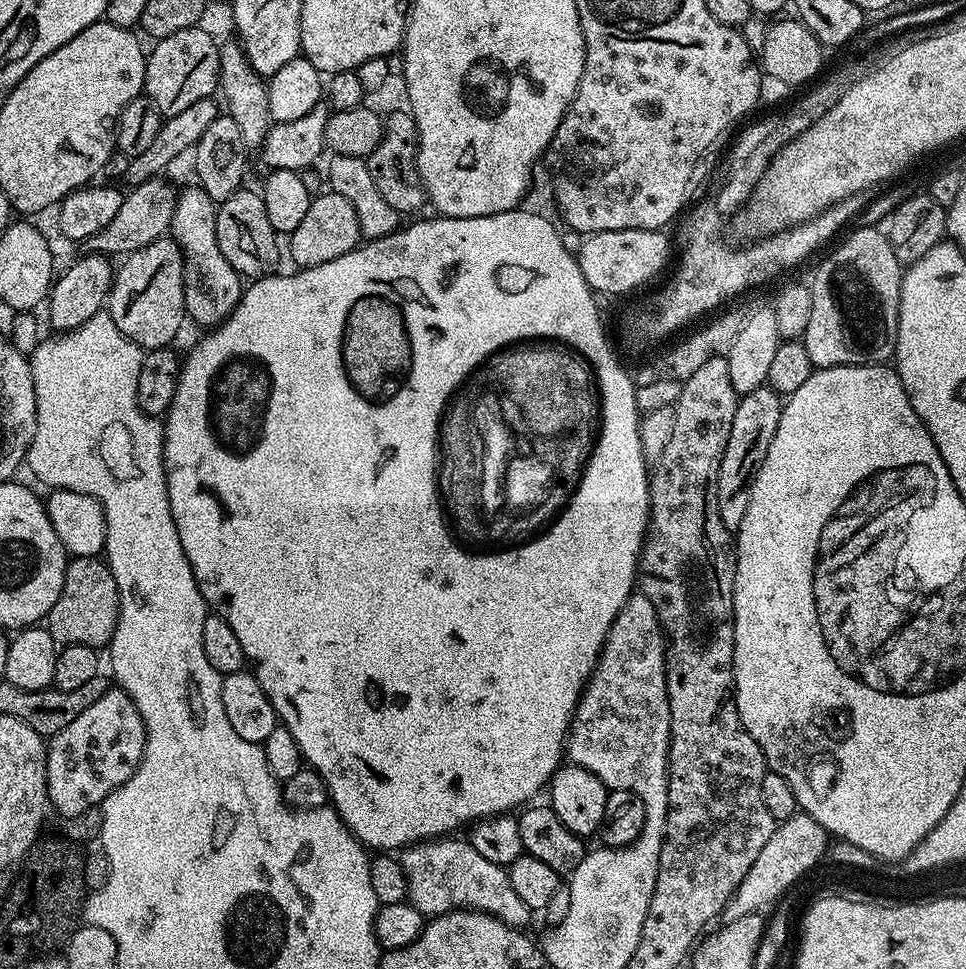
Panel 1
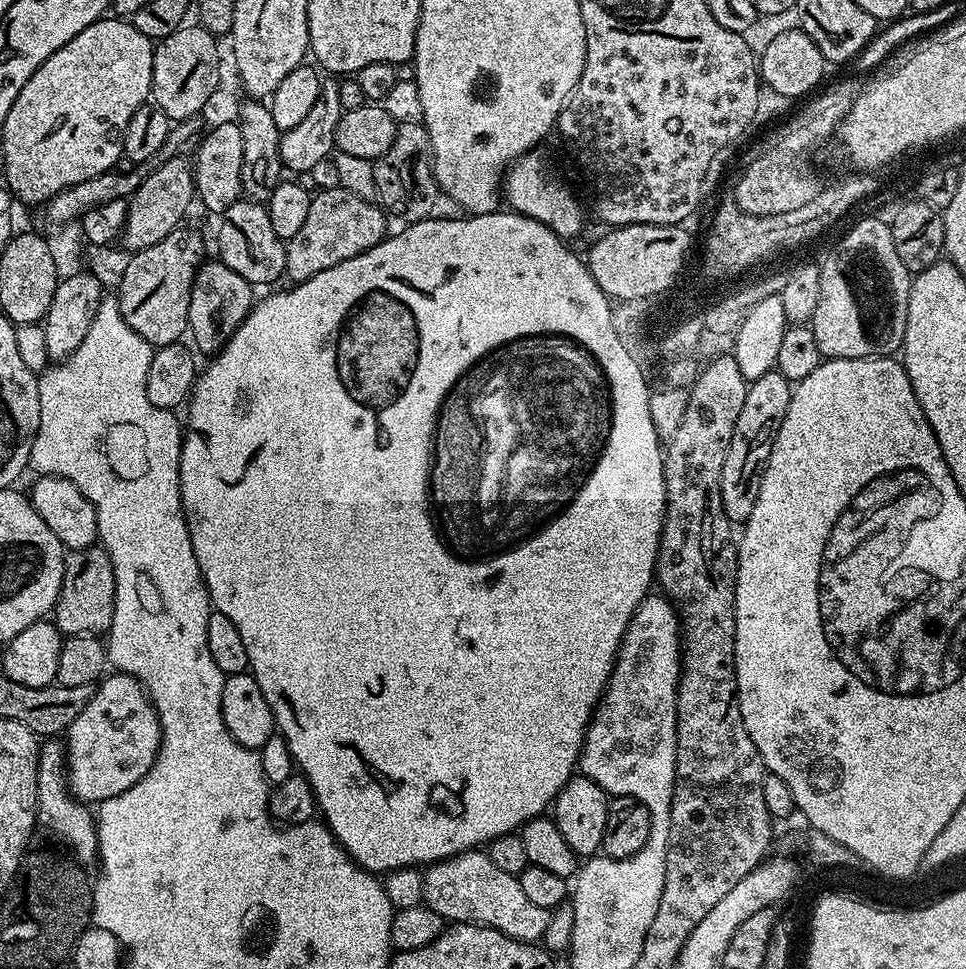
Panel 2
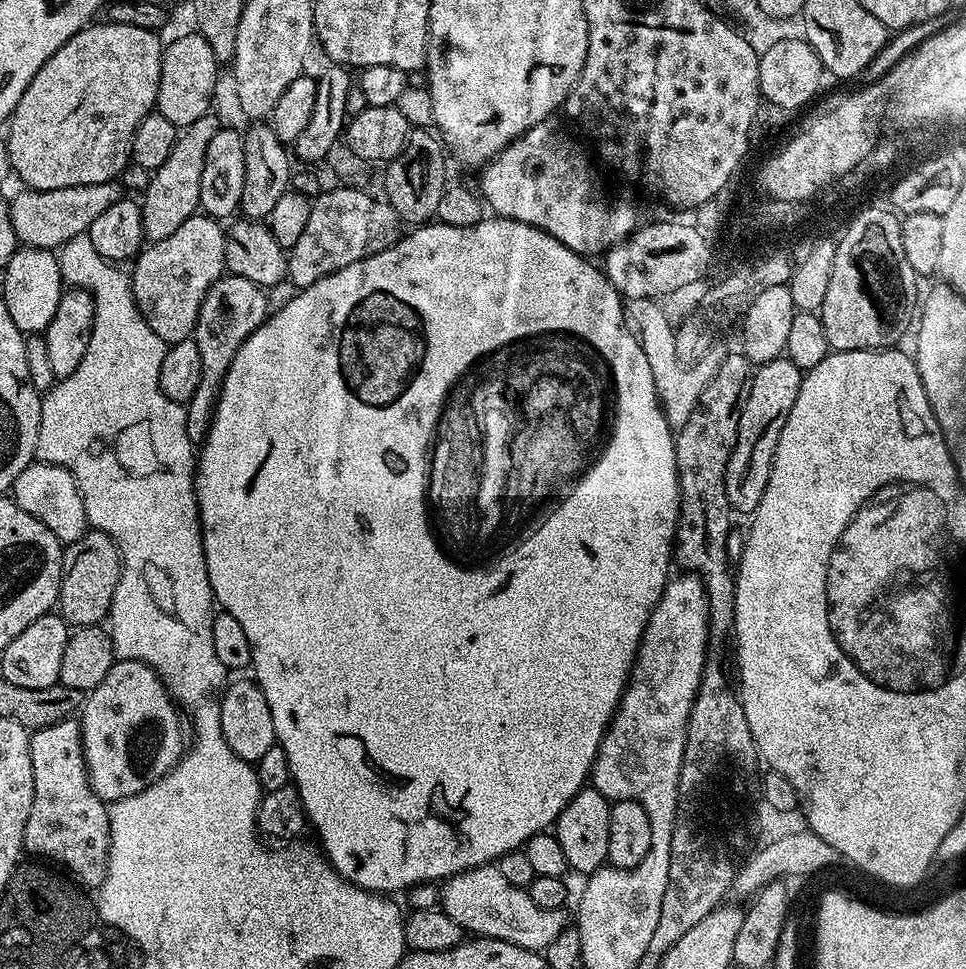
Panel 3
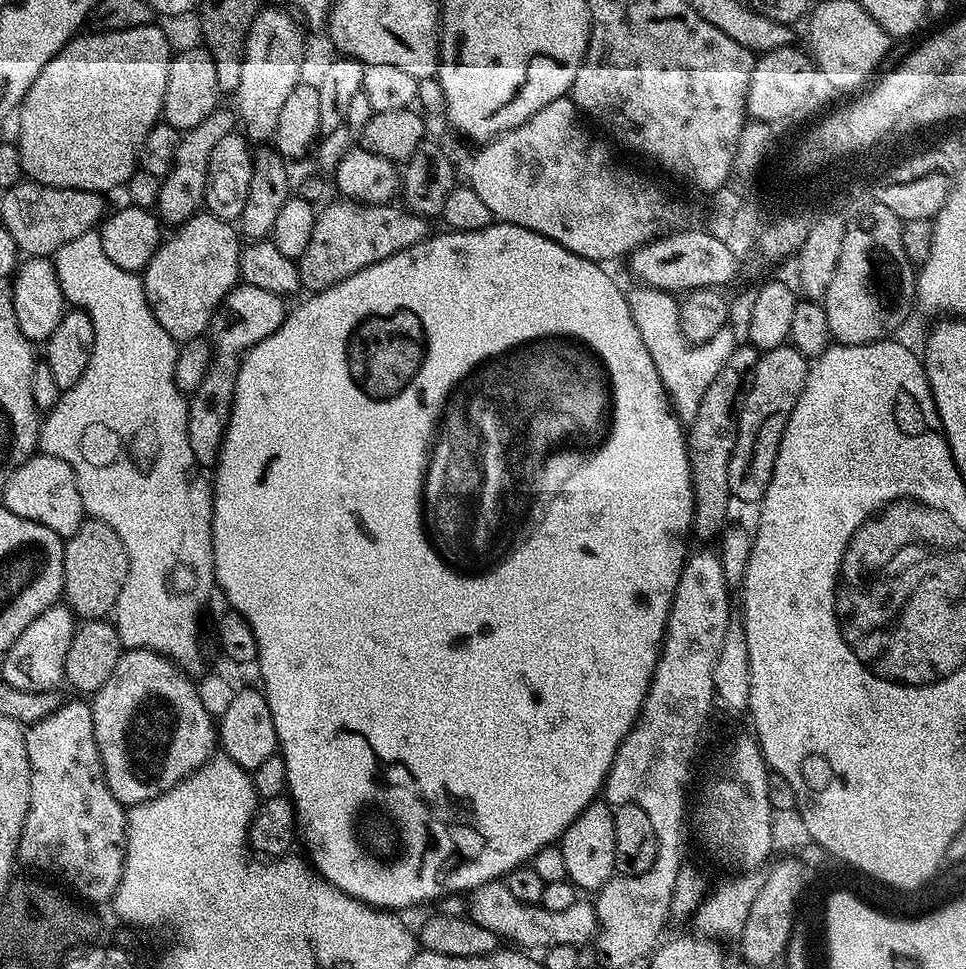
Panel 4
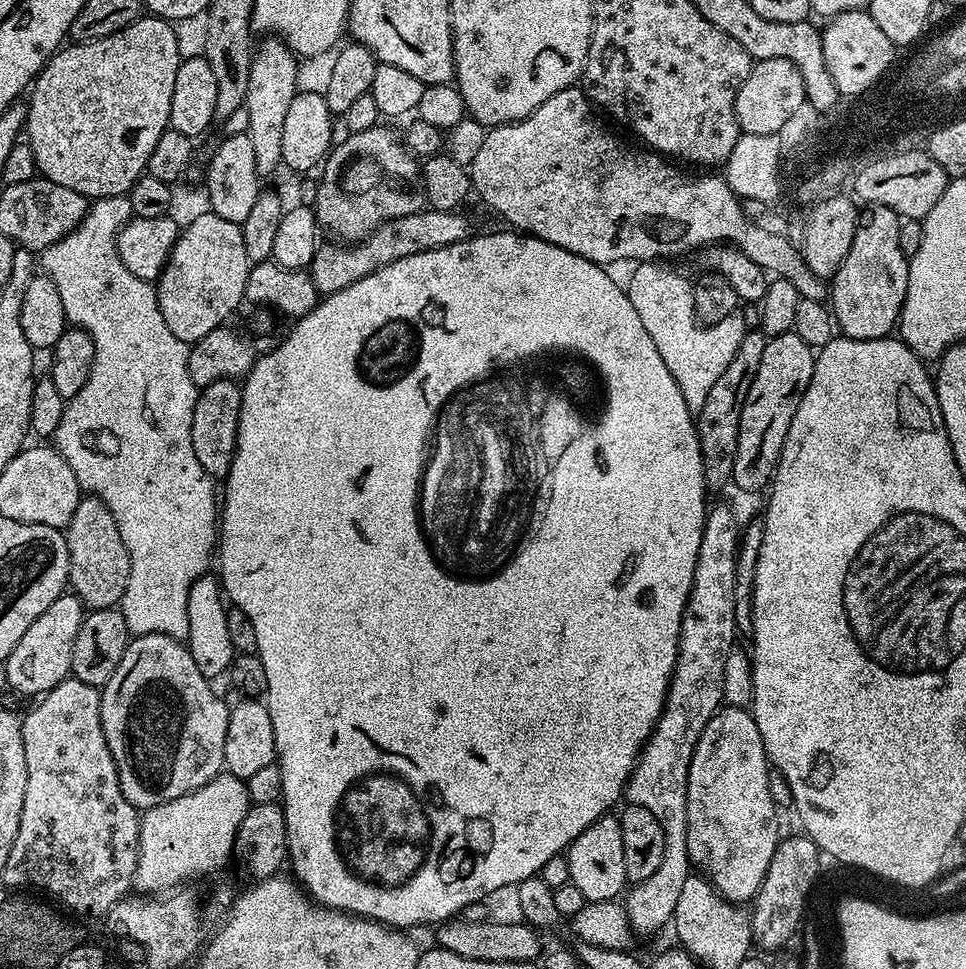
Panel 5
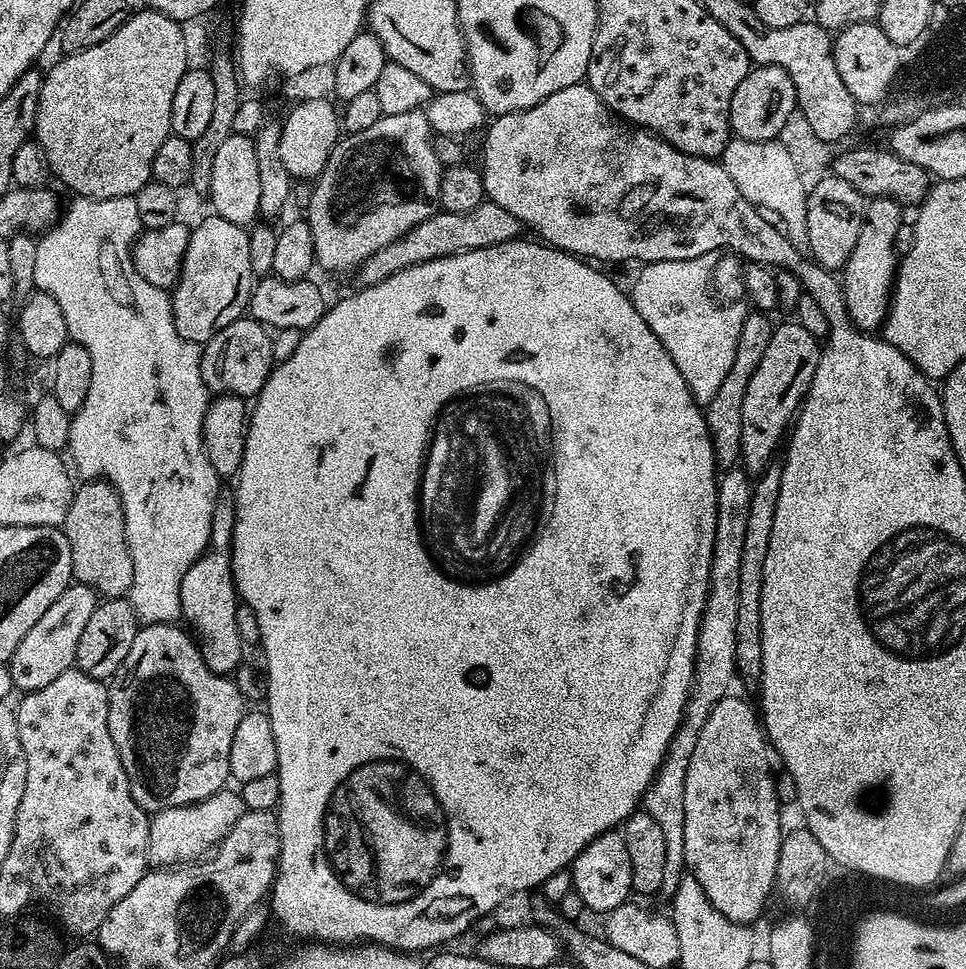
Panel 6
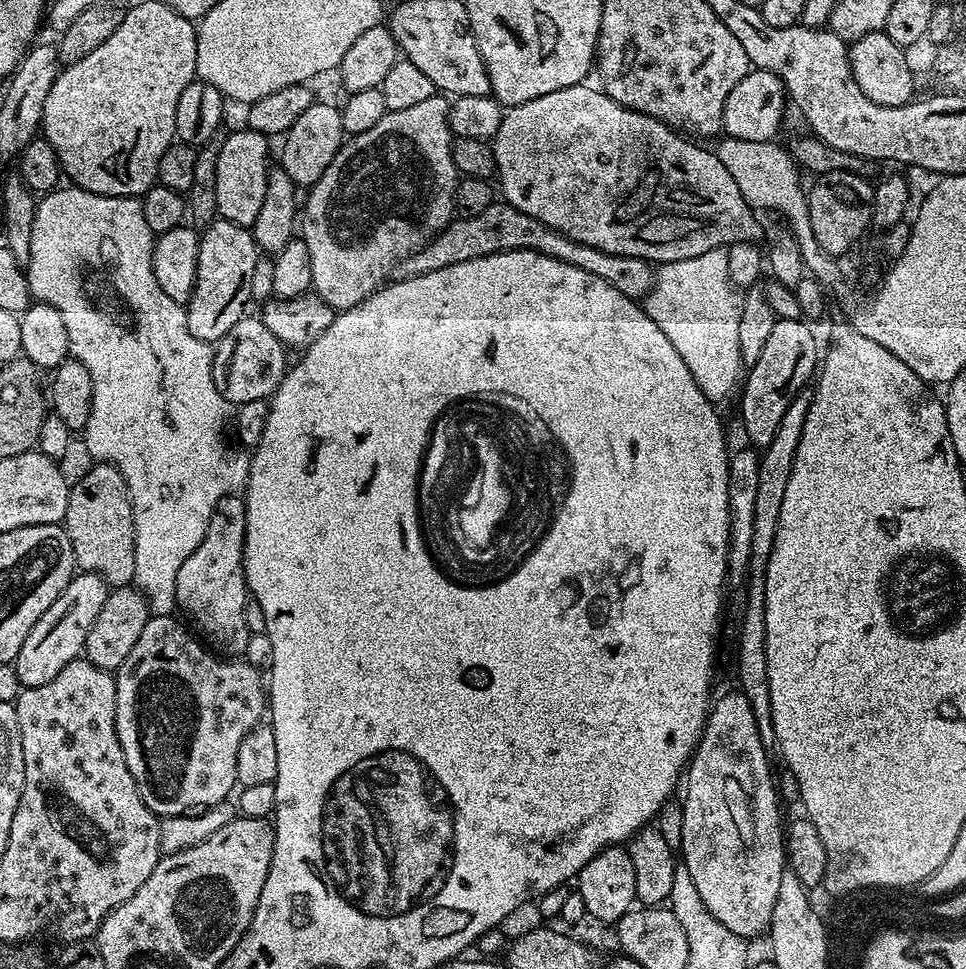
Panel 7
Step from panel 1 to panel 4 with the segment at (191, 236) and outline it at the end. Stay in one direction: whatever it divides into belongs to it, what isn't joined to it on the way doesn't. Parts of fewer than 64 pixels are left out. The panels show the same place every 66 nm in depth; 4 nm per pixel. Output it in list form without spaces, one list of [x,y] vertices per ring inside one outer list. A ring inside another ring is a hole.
[[[242,282],[228,292],[227,298],[213,312],[206,333],[212,349],[212,362],[203,375],[202,382],[187,399],[187,437],[191,453],[199,467],[210,468],[215,465],[232,409],[234,386],[242,355],[270,334],[274,334],[278,326],[282,326],[290,311],[289,305],[284,304],[287,304],[285,297]]]

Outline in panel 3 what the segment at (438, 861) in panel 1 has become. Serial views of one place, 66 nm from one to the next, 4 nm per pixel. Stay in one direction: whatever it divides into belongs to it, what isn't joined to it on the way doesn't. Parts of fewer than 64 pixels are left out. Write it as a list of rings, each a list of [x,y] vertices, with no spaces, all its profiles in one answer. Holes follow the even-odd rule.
[[[492,864],[459,872],[443,881],[442,911],[473,937],[485,936],[491,940],[510,942],[538,953],[543,953],[570,924],[569,913],[567,916],[564,908],[546,910],[538,906],[525,889],[506,882],[500,867]]]

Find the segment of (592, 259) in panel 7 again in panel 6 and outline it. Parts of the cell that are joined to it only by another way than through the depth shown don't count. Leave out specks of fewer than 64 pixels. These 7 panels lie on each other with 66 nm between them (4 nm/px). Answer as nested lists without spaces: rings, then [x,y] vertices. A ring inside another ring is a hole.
[[[485,199],[484,203],[474,206],[469,212],[445,212],[437,210],[426,222],[414,226],[402,238],[390,242],[390,246],[382,246],[378,254],[370,257],[358,269],[360,284],[367,286],[377,284],[390,274],[398,274],[398,270],[406,270],[415,264],[430,262],[434,258],[446,258],[459,252],[482,250],[486,246],[501,244],[507,240],[519,240],[522,236],[522,225],[510,210],[502,210],[493,200]]]

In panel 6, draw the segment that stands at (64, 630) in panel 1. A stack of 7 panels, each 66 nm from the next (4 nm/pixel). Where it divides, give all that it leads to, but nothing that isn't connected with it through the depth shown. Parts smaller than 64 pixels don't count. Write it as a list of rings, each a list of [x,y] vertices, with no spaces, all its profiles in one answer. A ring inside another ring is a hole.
[[[90,480],[81,485],[73,491],[62,525],[64,537],[70,542],[73,581],[90,586],[100,598],[127,597],[134,582],[134,562],[126,542],[122,502],[107,480]]]

